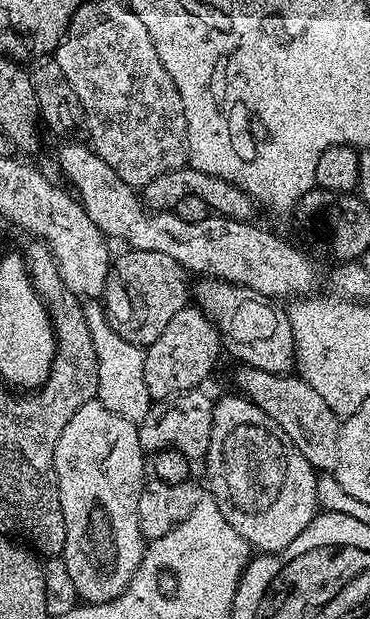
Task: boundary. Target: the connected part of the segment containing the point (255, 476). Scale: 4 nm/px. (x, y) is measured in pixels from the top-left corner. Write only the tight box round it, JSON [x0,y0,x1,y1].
[205,392,320,554]

